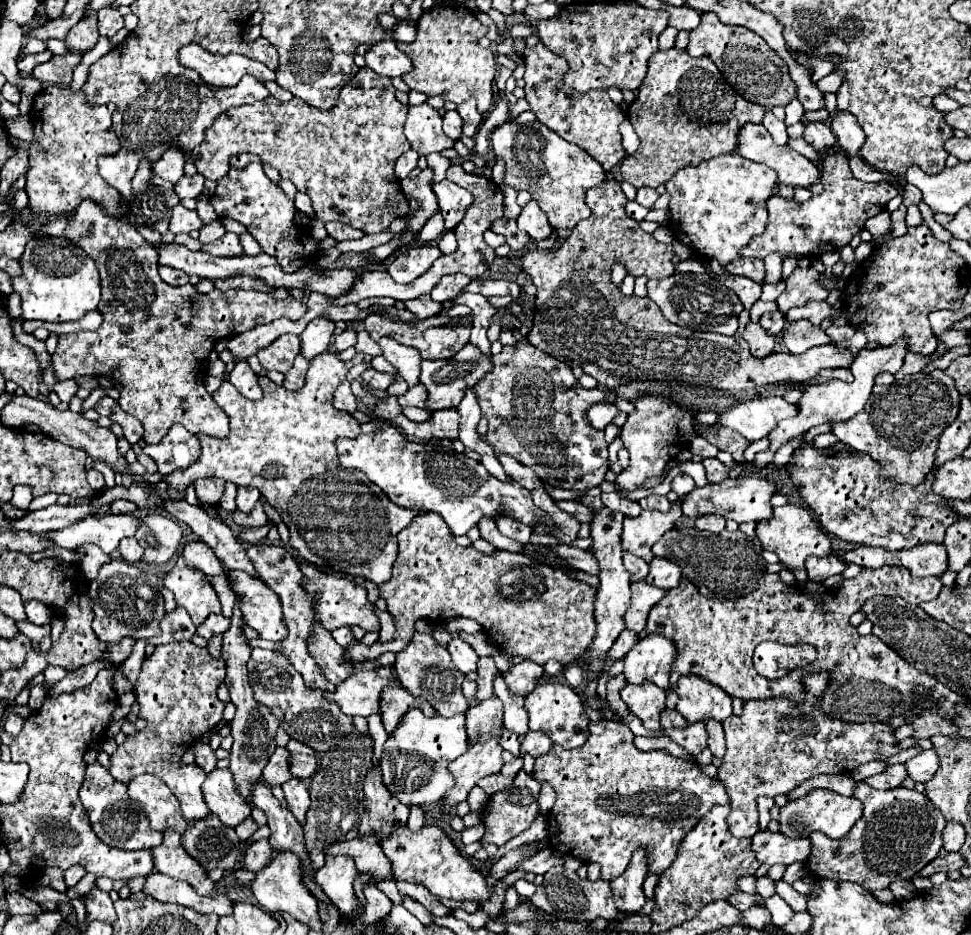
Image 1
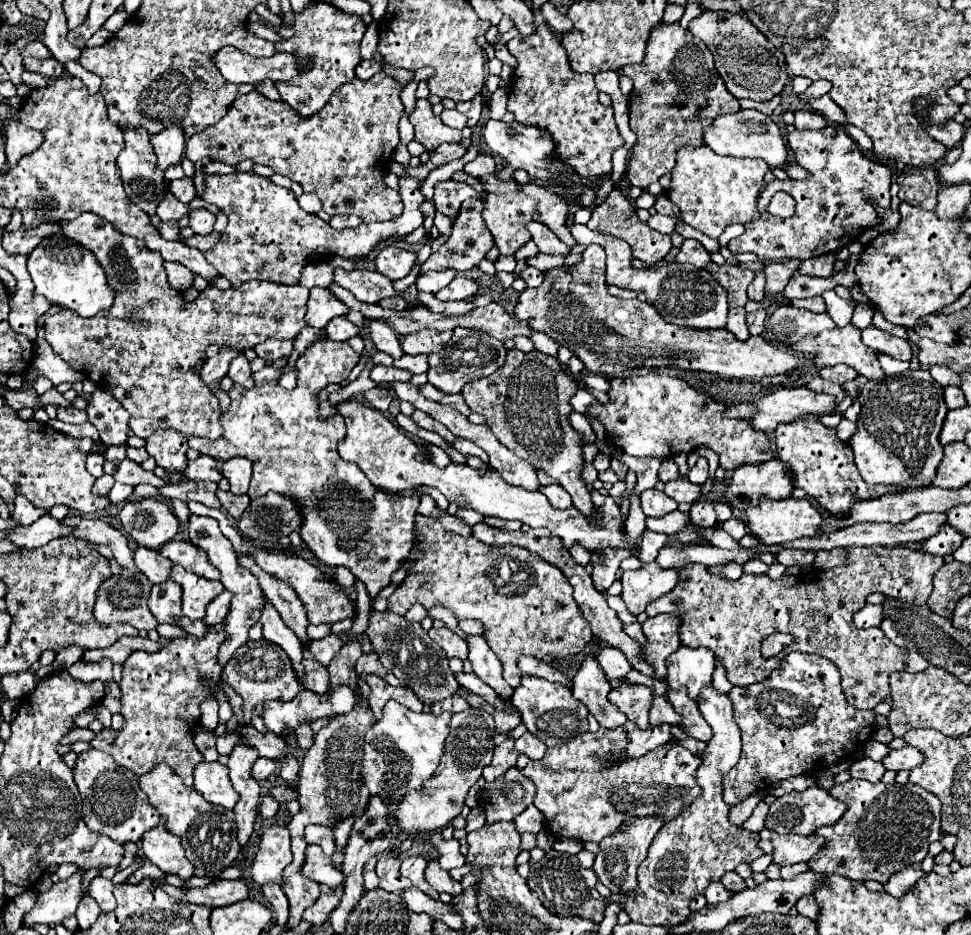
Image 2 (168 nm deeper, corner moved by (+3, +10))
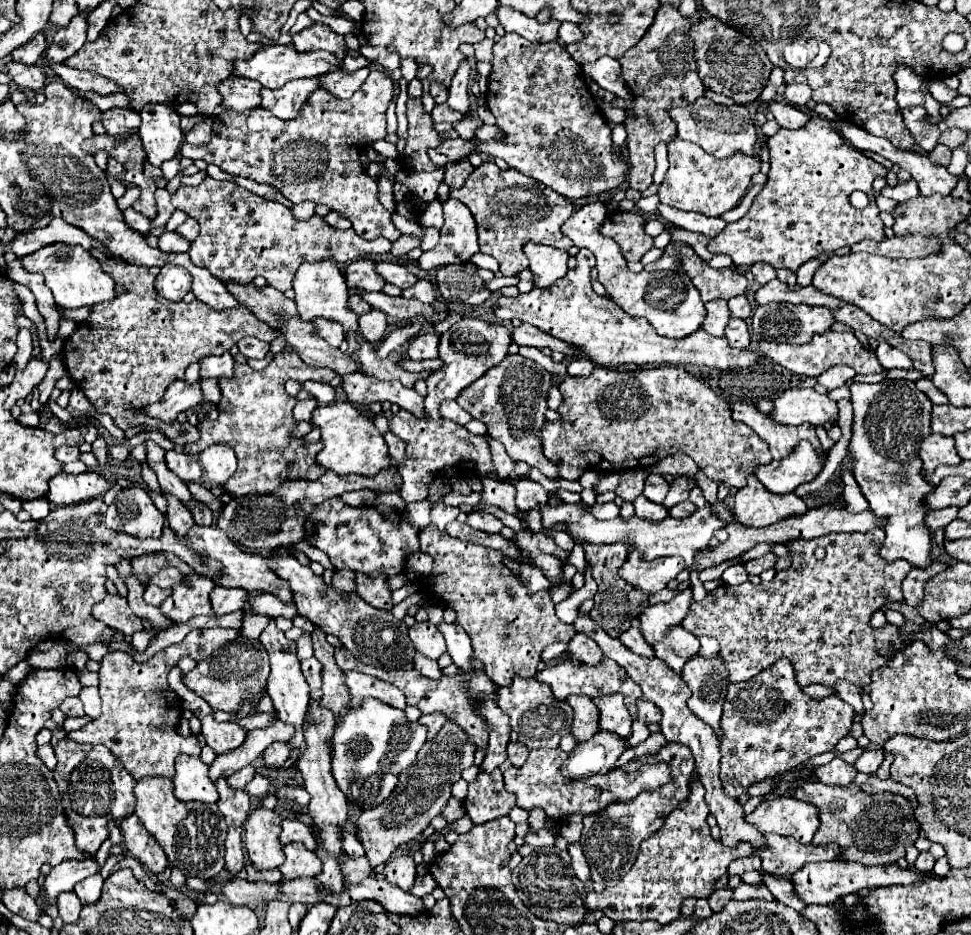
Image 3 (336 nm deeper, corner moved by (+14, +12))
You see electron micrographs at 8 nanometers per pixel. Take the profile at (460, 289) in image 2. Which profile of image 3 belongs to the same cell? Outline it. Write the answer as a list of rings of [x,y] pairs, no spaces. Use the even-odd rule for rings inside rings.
[[[417,281],[413,287],[405,289],[403,291],[403,297],[409,297],[409,299],[419,299],[421,303],[433,303],[437,299],[437,287],[433,287],[431,281]]]

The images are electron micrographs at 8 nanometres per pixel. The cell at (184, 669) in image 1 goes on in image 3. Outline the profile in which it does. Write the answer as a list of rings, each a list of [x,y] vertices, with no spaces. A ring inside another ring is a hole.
[[[193,629],[181,643],[159,651],[147,663],[137,663],[131,655],[123,651],[107,653],[101,659],[99,669],[99,693],[103,699],[103,713],[85,727],[67,733],[67,737],[77,743],[103,743],[135,779],[155,775],[173,779],[175,759],[183,753],[199,755],[201,747],[195,737],[179,737],[177,733],[183,709],[181,701],[167,685],[167,673],[171,671],[171,667],[177,665],[181,657],[191,657],[195,661],[207,659],[217,647],[231,643],[237,635],[237,629]]]

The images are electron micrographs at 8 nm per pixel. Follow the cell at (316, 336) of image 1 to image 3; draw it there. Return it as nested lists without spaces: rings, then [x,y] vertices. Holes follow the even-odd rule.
[[[327,259],[327,261],[319,261],[319,263],[303,263],[299,267],[299,271],[295,273],[293,289],[295,289],[295,303],[297,303],[297,309],[299,309],[299,315],[303,321],[313,321],[317,317],[325,317],[325,319],[343,323],[345,333],[357,331],[359,317],[349,309],[349,289],[347,289],[345,277],[341,275],[341,269],[335,261]]]

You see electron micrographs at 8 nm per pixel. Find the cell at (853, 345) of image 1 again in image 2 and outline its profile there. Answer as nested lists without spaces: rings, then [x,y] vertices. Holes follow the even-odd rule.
[[[846,325],[842,329],[830,329],[830,331],[824,331],[824,333],[818,333],[818,335],[808,335],[804,337],[802,341],[798,341],[796,345],[792,345],[792,351],[794,353],[800,353],[800,355],[812,355],[812,361],[816,365],[816,369],[822,369],[822,367],[834,367],[839,363],[850,365],[852,369],[858,371],[858,375],[864,375],[868,379],[884,379],[884,371],[876,359],[876,351],[866,347],[861,340],[861,331],[858,331],[854,325]]]

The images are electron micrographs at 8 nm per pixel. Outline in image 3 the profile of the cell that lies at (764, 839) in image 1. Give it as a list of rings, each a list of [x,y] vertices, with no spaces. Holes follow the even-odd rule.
[[[763,835],[767,839],[761,851],[755,851],[763,861],[765,873],[775,875],[793,875],[807,863],[813,861],[835,861],[839,857],[839,847],[835,843],[827,845],[803,845],[795,839],[781,837],[781,835]]]

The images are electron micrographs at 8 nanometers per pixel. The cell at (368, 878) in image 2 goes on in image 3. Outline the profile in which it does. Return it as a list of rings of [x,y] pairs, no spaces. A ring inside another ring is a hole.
[[[343,830],[341,832],[343,835],[342,839],[342,850],[351,857],[364,856],[365,851],[362,844],[357,840],[355,835],[350,832]]]

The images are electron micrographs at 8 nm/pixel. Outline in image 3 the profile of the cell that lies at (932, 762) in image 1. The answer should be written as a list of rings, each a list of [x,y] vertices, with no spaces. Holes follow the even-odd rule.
[[[873,749],[873,751],[865,751],[857,761],[855,761],[855,765],[857,765],[857,769],[861,771],[861,773],[875,773],[877,769],[879,769],[879,765],[883,763],[883,749]]]

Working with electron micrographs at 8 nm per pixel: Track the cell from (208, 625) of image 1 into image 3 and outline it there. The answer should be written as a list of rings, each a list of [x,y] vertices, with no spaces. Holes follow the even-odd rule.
[[[215,587],[211,591],[211,605],[215,615],[225,615],[239,611],[245,603],[245,589],[229,589],[229,587]]]

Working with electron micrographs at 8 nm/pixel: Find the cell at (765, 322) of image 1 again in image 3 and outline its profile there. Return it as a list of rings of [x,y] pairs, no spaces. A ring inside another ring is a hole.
[[[733,317],[725,329],[725,337],[729,339],[731,347],[737,347],[737,349],[743,349],[749,345],[749,327],[745,323],[745,319],[739,319],[739,317]]]

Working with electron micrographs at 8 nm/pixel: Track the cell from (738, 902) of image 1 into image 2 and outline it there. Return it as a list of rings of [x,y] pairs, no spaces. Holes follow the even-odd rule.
[[[716,883],[716,885],[710,885],[710,887],[706,889],[704,897],[706,897],[706,901],[708,901],[710,905],[714,905],[714,903],[720,903],[720,901],[726,901],[728,897],[732,897],[732,893],[726,891],[722,883]]]

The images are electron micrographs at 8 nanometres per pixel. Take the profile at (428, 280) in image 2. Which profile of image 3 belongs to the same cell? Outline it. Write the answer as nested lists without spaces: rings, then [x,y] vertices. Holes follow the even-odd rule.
[[[381,261],[381,263],[377,263],[377,273],[383,279],[387,279],[387,283],[397,285],[399,289],[413,287],[413,283],[419,281],[411,271],[407,271],[403,265],[393,263],[393,261]]]

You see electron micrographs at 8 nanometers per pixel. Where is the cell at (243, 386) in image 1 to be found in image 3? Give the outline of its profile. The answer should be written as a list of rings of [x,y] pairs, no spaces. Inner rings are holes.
[[[223,353],[223,355],[209,355],[203,357],[201,361],[201,379],[223,379],[223,377],[233,377],[233,367],[235,367],[235,359],[231,357],[231,353]]]

